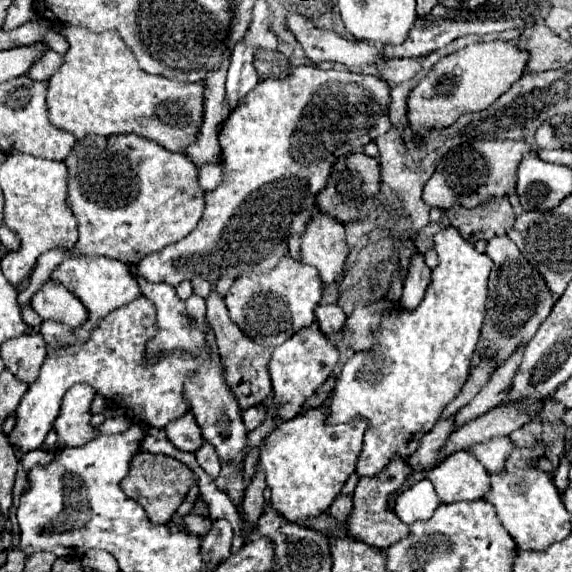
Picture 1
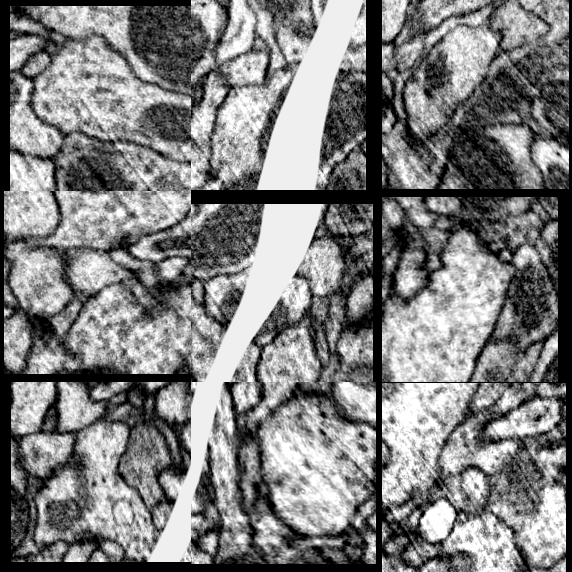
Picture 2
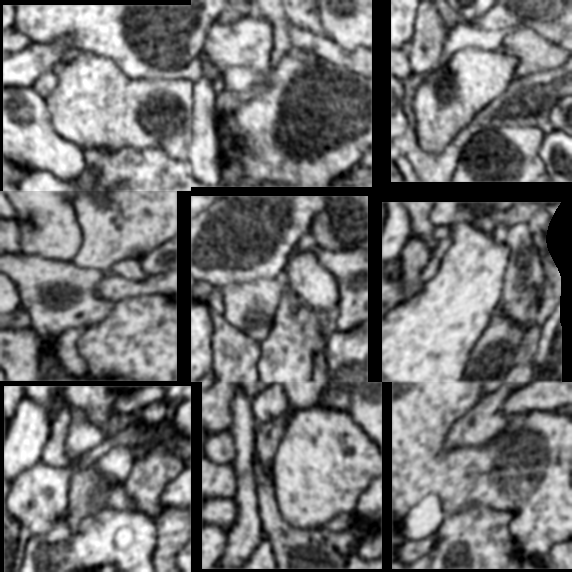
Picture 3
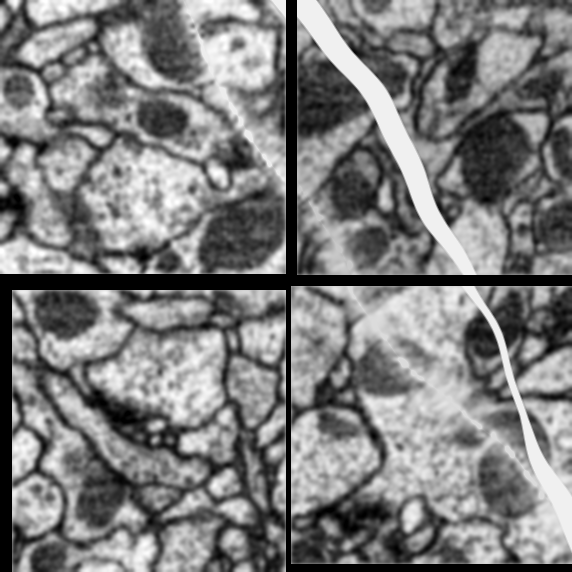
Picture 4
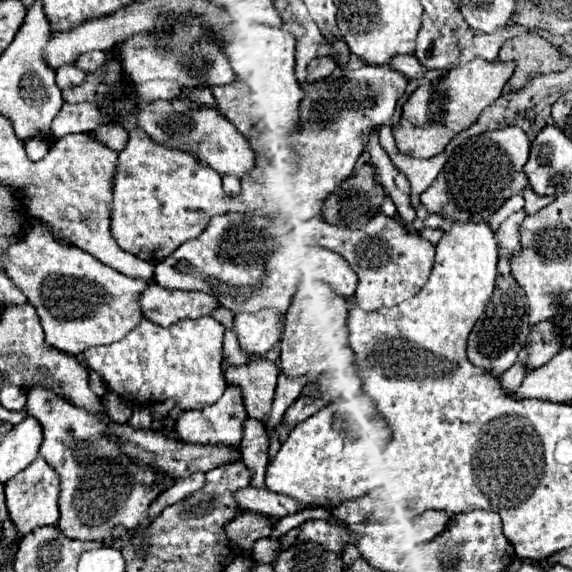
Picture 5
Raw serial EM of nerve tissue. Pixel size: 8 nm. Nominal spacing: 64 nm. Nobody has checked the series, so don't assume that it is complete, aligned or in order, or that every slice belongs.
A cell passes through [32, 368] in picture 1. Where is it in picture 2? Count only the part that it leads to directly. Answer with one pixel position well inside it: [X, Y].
[8, 343]

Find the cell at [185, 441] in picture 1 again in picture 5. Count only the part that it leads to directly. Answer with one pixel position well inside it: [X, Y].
[223, 424]

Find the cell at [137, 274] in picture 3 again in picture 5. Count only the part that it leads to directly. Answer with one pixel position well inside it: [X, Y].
[70, 190]

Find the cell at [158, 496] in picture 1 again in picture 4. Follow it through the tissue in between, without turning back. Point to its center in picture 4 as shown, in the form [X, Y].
[156, 497]

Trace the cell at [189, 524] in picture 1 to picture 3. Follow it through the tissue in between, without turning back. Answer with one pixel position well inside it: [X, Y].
[218, 512]

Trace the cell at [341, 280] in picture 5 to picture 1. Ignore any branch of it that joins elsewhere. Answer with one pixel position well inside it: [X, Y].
[323, 245]

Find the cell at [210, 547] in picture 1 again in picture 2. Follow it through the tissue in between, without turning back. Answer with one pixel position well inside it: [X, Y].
[209, 543]

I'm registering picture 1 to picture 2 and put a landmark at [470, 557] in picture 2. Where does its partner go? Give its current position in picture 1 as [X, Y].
[456, 543]

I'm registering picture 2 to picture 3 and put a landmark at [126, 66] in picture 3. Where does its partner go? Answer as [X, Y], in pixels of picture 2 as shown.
[138, 71]

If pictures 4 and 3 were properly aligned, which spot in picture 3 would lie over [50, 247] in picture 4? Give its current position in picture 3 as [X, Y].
[60, 256]

